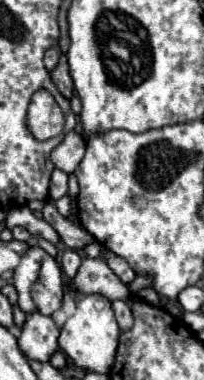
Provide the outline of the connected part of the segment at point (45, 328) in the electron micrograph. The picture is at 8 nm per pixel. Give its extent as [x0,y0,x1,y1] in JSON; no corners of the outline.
[18,312,60,362]

